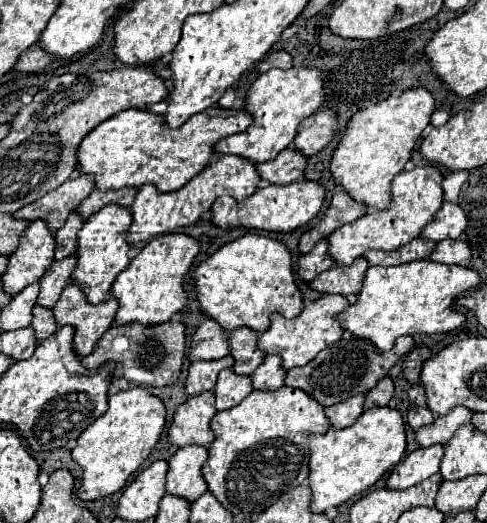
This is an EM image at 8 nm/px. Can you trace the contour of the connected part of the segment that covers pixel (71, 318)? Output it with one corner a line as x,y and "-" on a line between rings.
70,282
62,290
60,300
52,310
60,326
72,324
76,328
74,350
80,356
86,356
92,352
94,344
102,338
102,334
110,330
118,310
118,302
116,298
108,298
100,304
90,304
88,298
84,298
78,282

